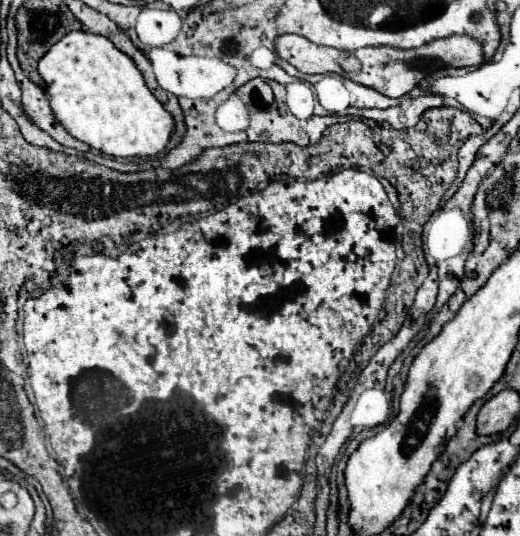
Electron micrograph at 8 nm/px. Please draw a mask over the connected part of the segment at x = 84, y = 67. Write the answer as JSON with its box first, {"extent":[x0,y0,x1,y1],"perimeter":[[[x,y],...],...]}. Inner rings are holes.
{"extent":[38,31,174,157],"perimeter":[[[72,31],[40,59],[38,71],[46,81],[46,95],[56,121],[62,123],[72,137],[112,157],[156,157],[166,151],[166,145],[174,135],[174,117],[146,87],[134,61],[118,51],[110,39],[88,31]]]}

